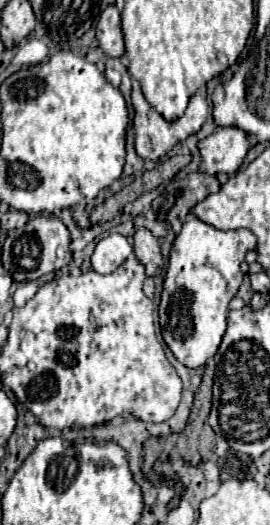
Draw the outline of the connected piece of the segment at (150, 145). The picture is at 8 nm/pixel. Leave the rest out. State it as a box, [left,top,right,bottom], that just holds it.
[132,82,208,160]

